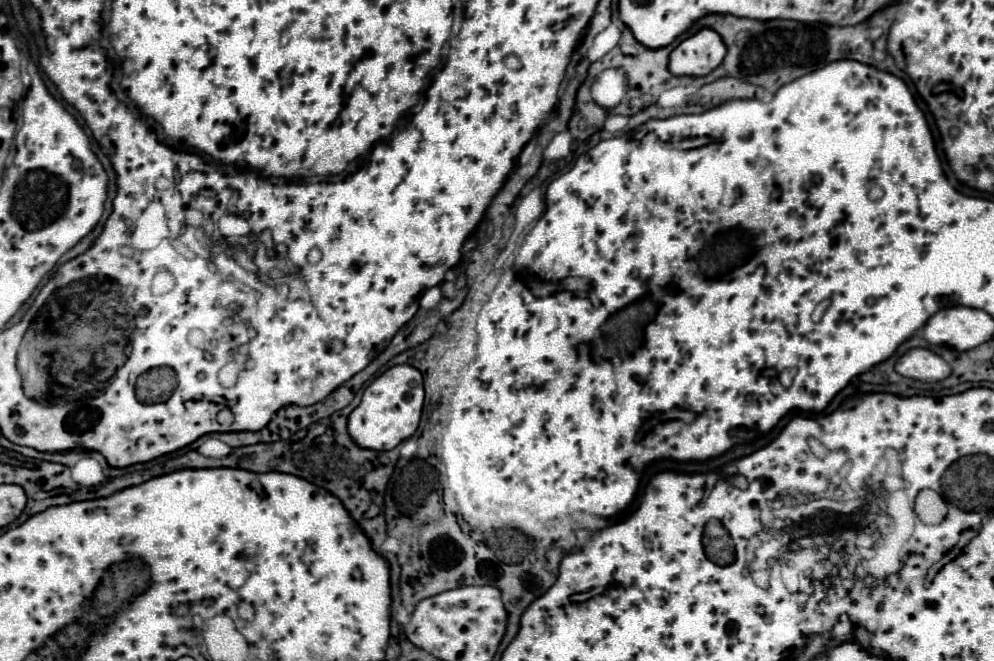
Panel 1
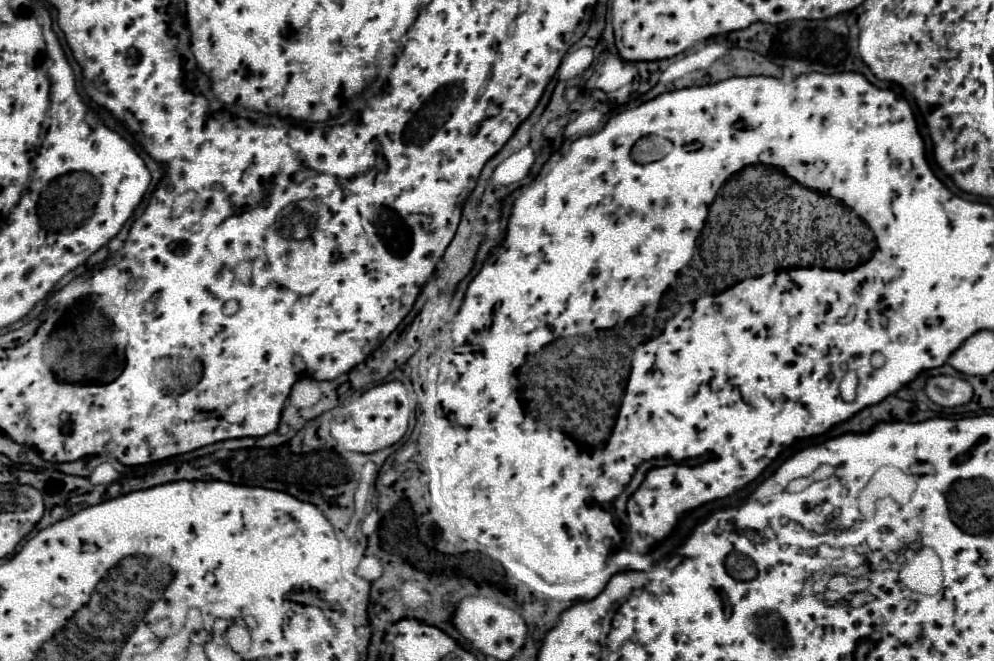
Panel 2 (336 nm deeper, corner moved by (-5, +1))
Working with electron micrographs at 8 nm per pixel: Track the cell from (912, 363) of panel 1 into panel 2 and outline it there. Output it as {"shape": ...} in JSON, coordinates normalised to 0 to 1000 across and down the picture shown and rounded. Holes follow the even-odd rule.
{"shape":[[[937,569],[931,581],[933,599],[945,614],[967,614],[979,599],[979,587],[973,575],[961,569]]]}

